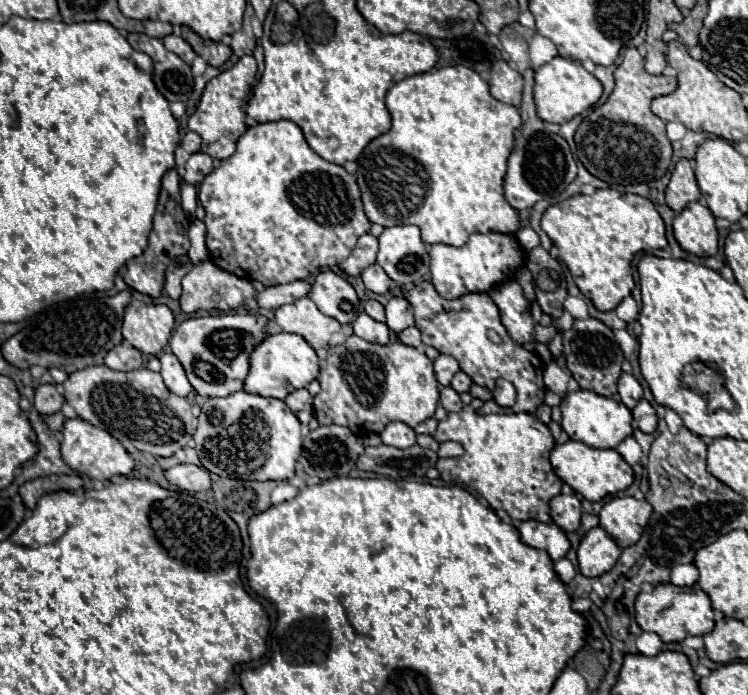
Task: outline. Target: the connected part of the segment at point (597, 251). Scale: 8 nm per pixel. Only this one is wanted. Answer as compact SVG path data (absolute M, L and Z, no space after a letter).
M597 190L591 196L577 194L545 210L541 228L559 248L559 258L573 274L575 284L601 312L615 310L635 286L631 260L641 250L665 248L665 224L653 202L637 194L619 194L617 190Z

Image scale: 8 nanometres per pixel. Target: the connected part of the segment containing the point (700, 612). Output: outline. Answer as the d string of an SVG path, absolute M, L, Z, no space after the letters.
M655 584L651 592L641 592L635 600L635 620L645 632L659 634L663 642L681 642L687 636L703 636L715 628L711 600L697 584L691 588Z

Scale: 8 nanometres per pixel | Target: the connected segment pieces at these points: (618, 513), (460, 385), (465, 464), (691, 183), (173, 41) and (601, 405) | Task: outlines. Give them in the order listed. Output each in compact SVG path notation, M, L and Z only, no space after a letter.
M621 496L609 500L603 506L603 510L599 512L599 520L601 528L605 528L621 548L627 548L637 544L651 514L653 506L647 500Z
M457 372L455 376L453 376L453 380L451 380L451 388L457 392L457 394L463 394L463 392L469 392L469 388L471 388L471 378L465 374L465 372Z
M475 404L463 406L461 412L451 412L447 420L437 424L433 438L437 442L461 442L465 454L459 458L439 458L435 468L445 482L463 484L481 494L493 510L503 508L511 520L537 520L551 524L551 498L561 494L563 480L549 464L549 452L555 440L549 428L533 414L489 414L477 416Z
M683 158L677 162L677 166L673 170L671 182L665 190L665 202L675 214L679 214L689 202L695 202L699 198L701 198L701 190L695 180L695 170L693 170L691 162Z
M169 34L169 36L163 38L163 44L165 44L165 48L169 48L177 56L181 56L181 60L185 60L185 64L193 64L193 60L197 58L197 54L193 52L193 48L181 36Z
M577 390L565 394L561 400L561 414L561 428L567 432L567 436L591 448L617 448L627 436L633 434L631 410L613 398L599 396L591 390Z

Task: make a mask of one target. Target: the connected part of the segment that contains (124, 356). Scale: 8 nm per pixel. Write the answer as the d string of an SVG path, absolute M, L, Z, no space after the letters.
M123 342L107 352L105 366L111 370L119 370L119 372L131 372L131 370L137 370L143 366L143 358L137 348Z

